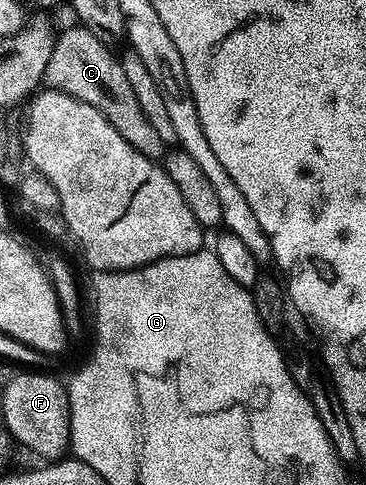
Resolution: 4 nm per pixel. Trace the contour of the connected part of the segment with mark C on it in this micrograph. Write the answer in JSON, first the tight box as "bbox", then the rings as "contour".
{"bbox":[43,25,165,161],"contour":[[[81,25],[67,27],[62,32],[58,32],[53,49],[53,57],[49,57],[49,65],[45,65],[43,83],[50,90],[64,91],[67,95],[74,95],[75,98],[93,105],[107,118],[109,125],[137,149],[145,157],[159,161],[165,154],[165,144],[161,137],[157,137],[157,132],[153,130],[153,125],[149,125],[149,120],[141,110],[141,104],[137,101],[137,96],[133,93],[133,88],[129,86],[129,81],[125,78],[125,69],[121,69],[119,64],[120,56],[114,55],[112,48],[106,43],[102,43],[89,29]]]}

